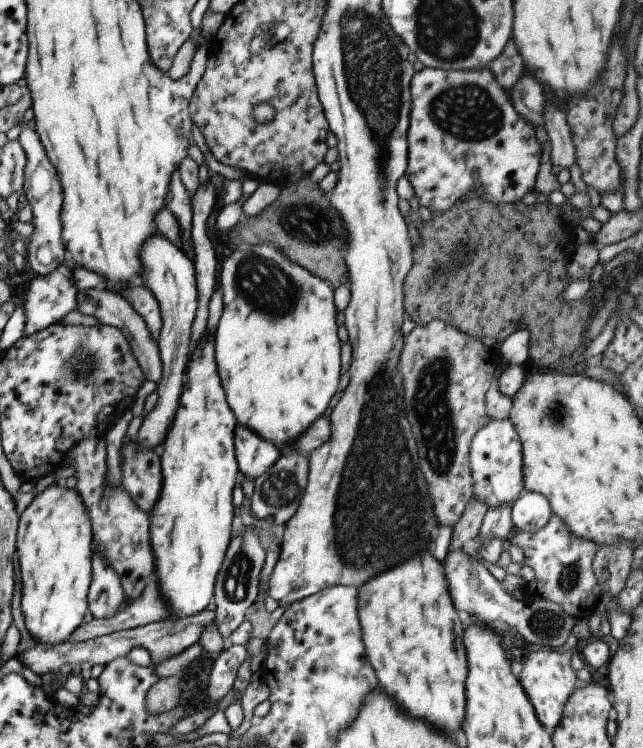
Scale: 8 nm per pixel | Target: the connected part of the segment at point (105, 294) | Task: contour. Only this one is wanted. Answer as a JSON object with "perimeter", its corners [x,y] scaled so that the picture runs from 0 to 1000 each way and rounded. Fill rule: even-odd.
{"perimeter":[[[137,385],[137,388],[126,388],[120,390],[120,414],[128,420],[137,422],[148,422],[156,428],[156,433],[180,436],[190,439],[190,447],[199,449],[202,455],[202,465],[208,471],[208,476],[222,495],[224,503],[230,508],[246,511],[253,499],[253,487],[247,475],[247,463],[244,456],[240,455],[221,422],[212,420],[212,414],[190,398],[180,396],[177,390],[171,390],[168,385]]]}

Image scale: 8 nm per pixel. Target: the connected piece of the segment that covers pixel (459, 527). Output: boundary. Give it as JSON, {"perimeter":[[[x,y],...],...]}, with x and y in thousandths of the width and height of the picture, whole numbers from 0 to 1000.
{"perimeter":[[[736,664],[719,686],[715,695],[705,703],[698,735],[719,733],[725,725],[731,725],[734,719],[739,721],[743,717],[759,679],[760,674],[756,670]]]}

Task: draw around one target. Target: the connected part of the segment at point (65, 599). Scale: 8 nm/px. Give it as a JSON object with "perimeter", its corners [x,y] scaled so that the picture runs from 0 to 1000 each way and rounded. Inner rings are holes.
{"perimeter":[[[81,646],[75,652],[67,656],[53,660],[53,663],[45,664],[45,667],[34,672],[30,679],[30,697],[26,701],[26,723],[25,735],[30,749],[28,757],[31,758],[33,770],[33,807],[34,818],[37,820],[40,840],[45,848],[59,860],[68,860],[70,862],[86,862],[95,858],[103,858],[107,856],[109,849],[129,833],[131,824],[134,824],[135,816],[135,791],[143,778],[145,771],[145,706],[142,699],[142,693],[131,674],[131,667],[124,664],[118,654],[103,654],[100,646]]]}

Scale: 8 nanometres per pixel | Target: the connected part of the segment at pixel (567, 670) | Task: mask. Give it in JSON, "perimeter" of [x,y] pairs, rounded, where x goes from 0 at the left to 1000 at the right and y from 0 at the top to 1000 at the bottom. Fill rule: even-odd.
{"perimeter":[[[840,866],[806,885],[804,902],[815,918],[815,925],[832,947],[834,957],[854,979],[869,969],[879,939],[894,918],[900,916],[894,896],[886,890],[888,876],[888,872],[869,874],[863,868]]]}

